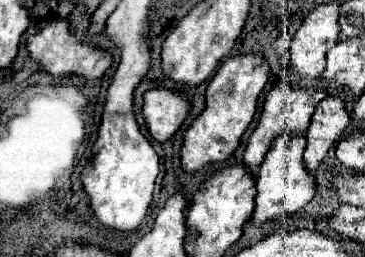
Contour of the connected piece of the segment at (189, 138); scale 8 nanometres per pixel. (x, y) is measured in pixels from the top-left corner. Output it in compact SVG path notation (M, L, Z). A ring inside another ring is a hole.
M244 54L228 58L206 90L206 108L204 112L192 122L188 132L184 134L182 146L182 168L188 172L196 172L210 162L224 162L240 144L242 134L246 132L248 124L256 112L256 100L262 88L266 86L270 74L270 64L262 54Z

